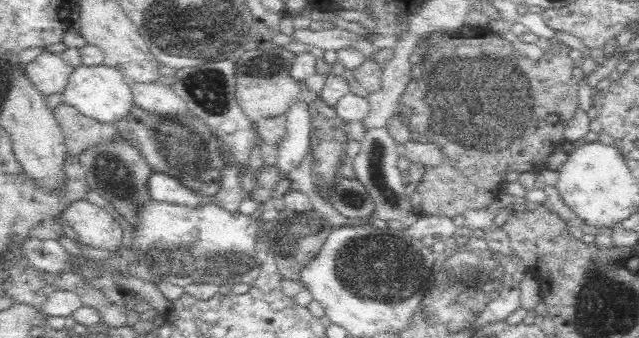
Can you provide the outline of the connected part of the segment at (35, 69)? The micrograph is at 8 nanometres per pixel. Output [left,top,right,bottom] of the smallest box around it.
[25,48,69,97]

